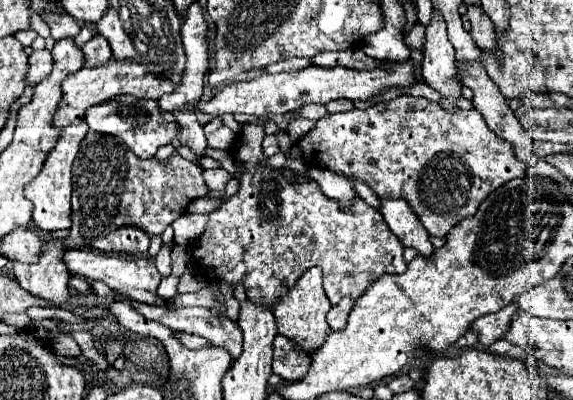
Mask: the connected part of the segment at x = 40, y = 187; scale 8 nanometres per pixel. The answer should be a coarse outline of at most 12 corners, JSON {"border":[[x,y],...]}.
{"border":[[87,122],[63,128],[25,186],[41,230],[71,226],[71,164]]}

